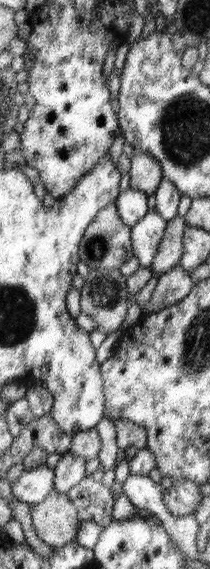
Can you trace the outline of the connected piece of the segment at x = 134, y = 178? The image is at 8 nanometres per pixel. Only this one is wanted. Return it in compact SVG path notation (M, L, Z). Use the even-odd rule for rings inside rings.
M136 153L131 156L129 187L150 196L163 179L160 164L147 153Z

